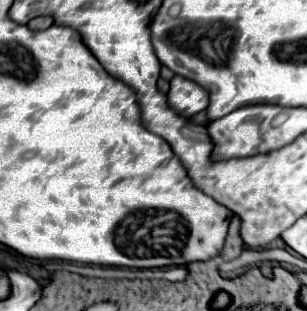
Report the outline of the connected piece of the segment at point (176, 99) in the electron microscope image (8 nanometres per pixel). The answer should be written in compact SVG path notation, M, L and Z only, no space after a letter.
M174 76L170 80L168 104L180 116L190 118L190 116L206 110L206 106L208 106L208 94L196 82L190 82L188 78L182 78L182 76Z

